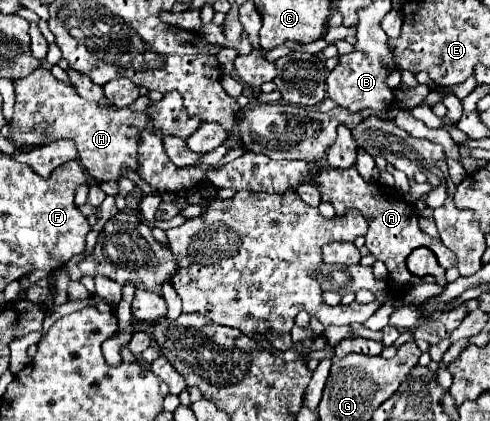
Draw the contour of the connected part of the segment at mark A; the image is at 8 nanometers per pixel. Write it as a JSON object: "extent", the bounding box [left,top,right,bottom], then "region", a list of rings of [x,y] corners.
{"extent":[313,167,457,295],"region":[[[349,167],[345,171],[337,171],[337,169],[325,169],[321,173],[317,173],[313,177],[313,185],[319,187],[321,191],[321,199],[323,201],[331,201],[335,205],[335,214],[337,216],[344,215],[347,209],[355,207],[363,213],[363,217],[367,219],[369,223],[369,231],[365,235],[365,247],[369,249],[369,253],[383,261],[385,267],[389,269],[389,289],[395,293],[395,295],[401,295],[403,293],[403,287],[405,285],[419,285],[419,283],[425,283],[425,281],[435,281],[435,277],[427,275],[427,277],[417,277],[413,275],[407,265],[405,265],[405,259],[409,257],[409,253],[417,247],[429,247],[435,255],[437,255],[437,261],[443,269],[449,269],[453,265],[457,265],[457,259],[453,263],[453,251],[449,251],[441,239],[435,239],[427,233],[423,233],[417,225],[417,213],[413,209],[411,203],[407,203],[403,199],[401,193],[397,193],[395,189],[387,187],[387,185],[381,185],[381,183],[367,183],[363,181],[363,177],[357,173],[355,167]]]}

